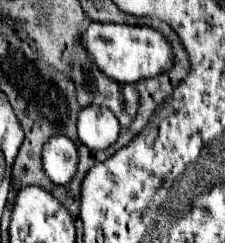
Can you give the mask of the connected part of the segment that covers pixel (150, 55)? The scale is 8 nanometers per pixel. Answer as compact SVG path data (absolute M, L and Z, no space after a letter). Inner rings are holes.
M91 22L87 32L83 34L85 40L85 48L87 52L93 56L95 64L115 82L119 84L127 84L127 82L139 82L143 78L155 78L161 72L169 72L167 68L173 66L173 48L169 44L169 40L155 28L151 26L127 26L127 24L113 24L113 22Z

